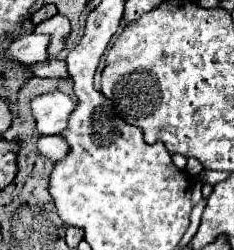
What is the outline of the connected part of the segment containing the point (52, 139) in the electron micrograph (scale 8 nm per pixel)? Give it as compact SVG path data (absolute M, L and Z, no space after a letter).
M38 136L36 152L56 162L68 154L68 144L60 136Z

